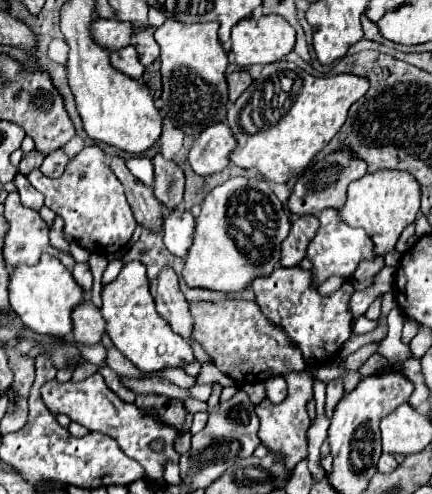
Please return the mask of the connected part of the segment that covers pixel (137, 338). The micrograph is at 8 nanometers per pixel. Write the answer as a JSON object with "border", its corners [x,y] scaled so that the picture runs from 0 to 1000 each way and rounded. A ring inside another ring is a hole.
{"border":[[[331,530],[289,534],[271,567],[238,583],[234,603],[238,603],[234,636],[248,652],[248,676],[257,692],[326,753],[345,757],[382,745],[424,745],[433,733],[451,729],[442,700],[428,688],[419,688],[396,668],[396,660],[363,636],[359,607],[345,591],[340,543]]]}

